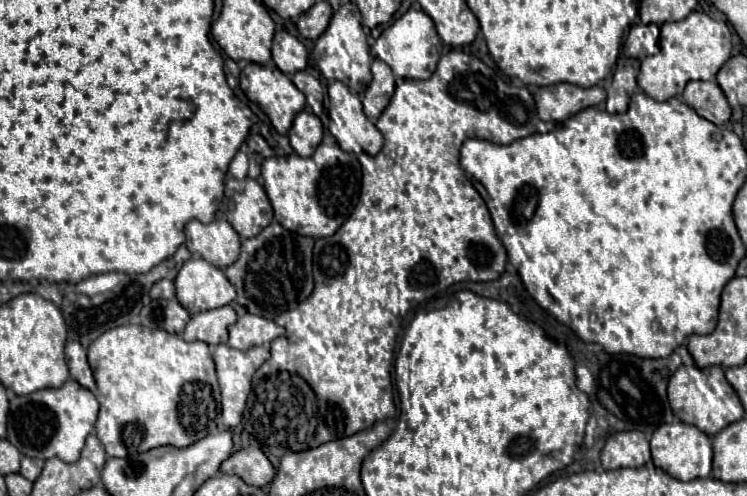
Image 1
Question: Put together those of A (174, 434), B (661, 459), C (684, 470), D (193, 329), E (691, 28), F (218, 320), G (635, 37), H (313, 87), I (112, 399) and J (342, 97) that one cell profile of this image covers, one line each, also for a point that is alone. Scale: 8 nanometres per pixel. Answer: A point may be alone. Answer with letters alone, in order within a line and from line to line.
A I
B C
D F
E
G
H
J

